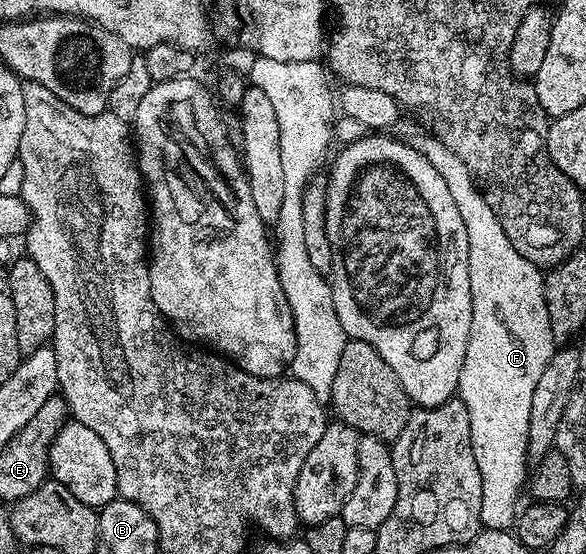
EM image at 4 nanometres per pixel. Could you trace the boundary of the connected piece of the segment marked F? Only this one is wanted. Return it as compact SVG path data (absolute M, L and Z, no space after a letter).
M413 131L403 141L415 153L423 153L431 161L435 173L443 177L451 198L467 225L469 276L471 277L471 337L463 357L457 390L471 417L471 449L475 449L475 465L483 477L483 497L479 505L482 528L507 531L516 524L517 502L527 483L525 461L528 453L528 425L531 397L543 369L555 352L551 321L547 317L545 275L503 233L499 217L491 213L473 179L472 171L443 145L436 134L420 135Z

